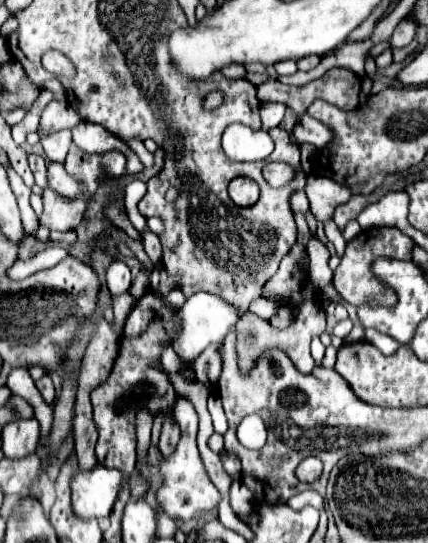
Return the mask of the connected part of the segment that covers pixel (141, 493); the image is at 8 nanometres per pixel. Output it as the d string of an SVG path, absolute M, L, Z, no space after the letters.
M131 475L129 477L129 487L131 487L131 497L133 499L141 499L141 497L145 497L147 481L141 475Z

